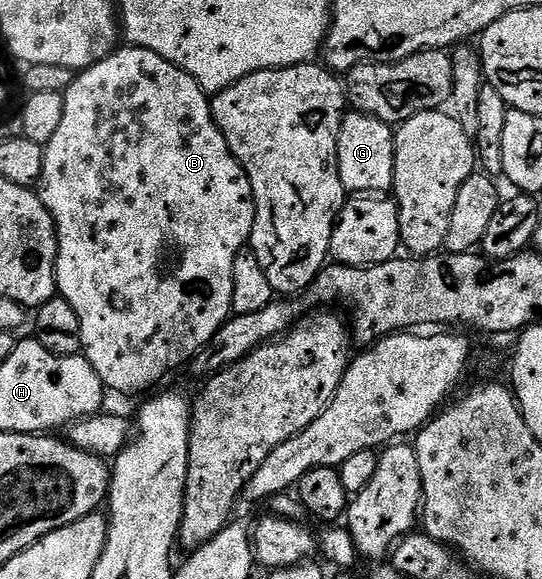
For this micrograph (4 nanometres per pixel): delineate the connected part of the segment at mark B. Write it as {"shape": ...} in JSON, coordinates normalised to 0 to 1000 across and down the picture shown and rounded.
{"shape":[[[225,79],[138,130],[133,149],[118,161],[118,204],[103,231],[81,252],[81,294],[66,326],[81,356],[96,370],[107,399],[107,444],[103,446],[103,504],[140,535],[148,549],[149,613],[185,646],[190,663],[205,679],[262,677],[292,663],[319,636],[356,623],[386,594],[428,541],[428,453],[458,421],[469,389],[469,337],[458,301],[428,266],[410,226],[395,209],[389,168],[332,114],[280,93],[280,86]]]}

